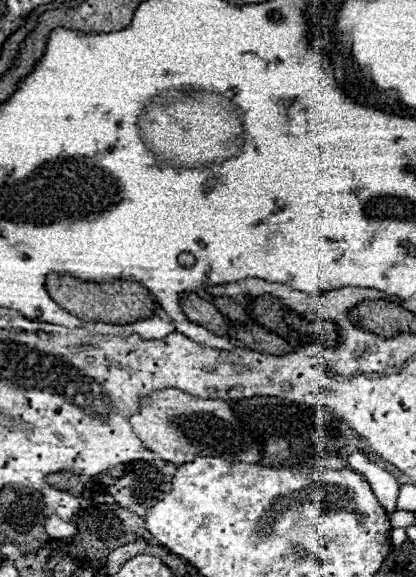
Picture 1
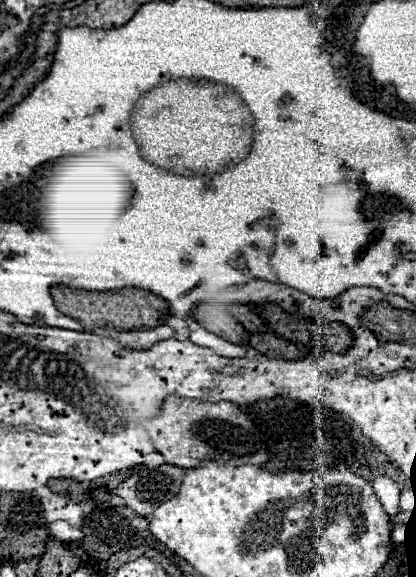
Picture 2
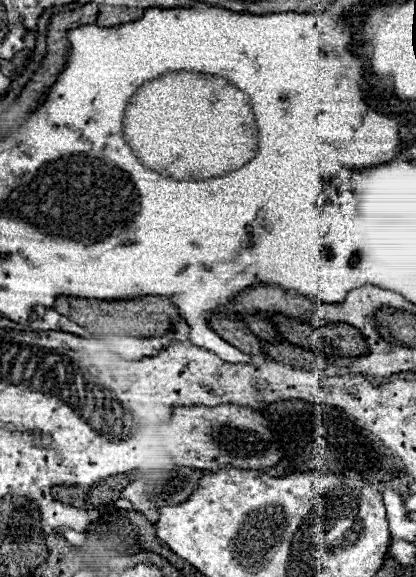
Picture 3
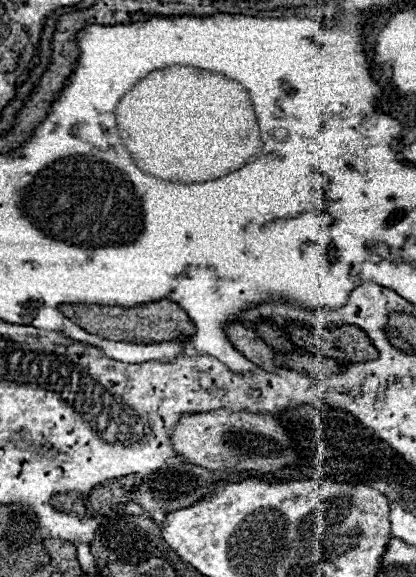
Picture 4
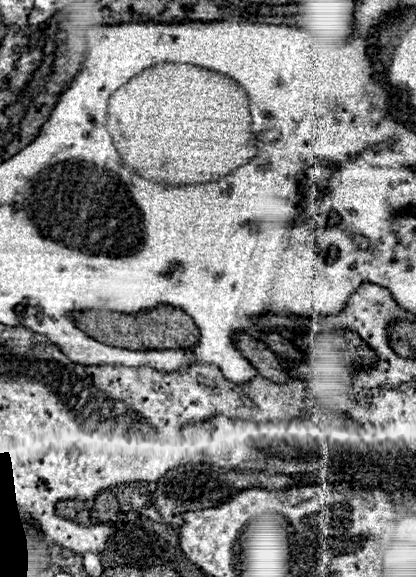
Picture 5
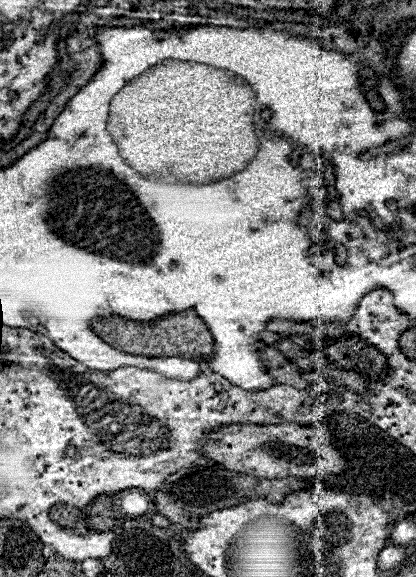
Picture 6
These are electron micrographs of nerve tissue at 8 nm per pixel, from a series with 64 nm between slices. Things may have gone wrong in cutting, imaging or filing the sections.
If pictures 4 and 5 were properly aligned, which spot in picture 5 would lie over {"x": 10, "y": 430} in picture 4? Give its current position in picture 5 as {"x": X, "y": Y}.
{"x": 5, "y": 432}

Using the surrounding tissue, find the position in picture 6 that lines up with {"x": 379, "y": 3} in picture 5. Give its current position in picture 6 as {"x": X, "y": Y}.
{"x": 384, "y": 3}

